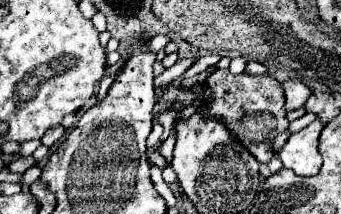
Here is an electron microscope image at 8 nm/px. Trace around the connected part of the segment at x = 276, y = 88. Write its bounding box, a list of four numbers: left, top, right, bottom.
[203,70,289,164]

